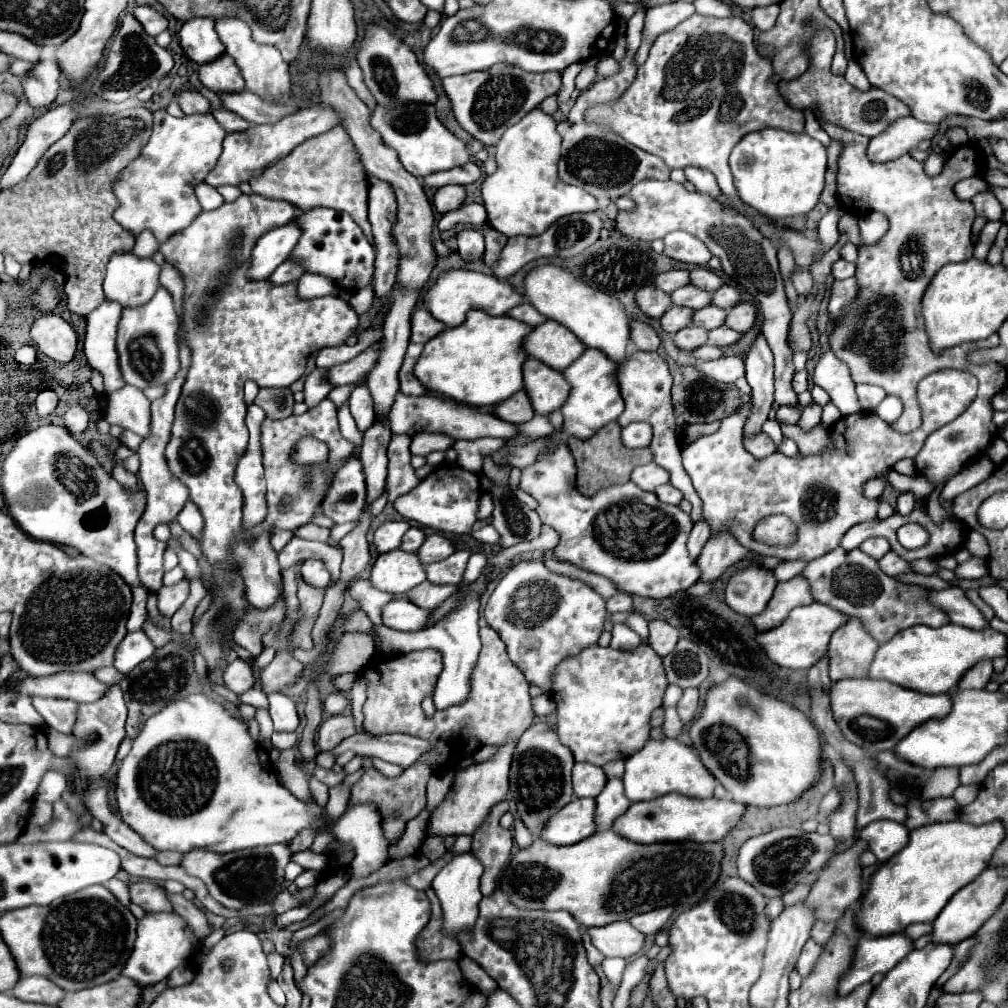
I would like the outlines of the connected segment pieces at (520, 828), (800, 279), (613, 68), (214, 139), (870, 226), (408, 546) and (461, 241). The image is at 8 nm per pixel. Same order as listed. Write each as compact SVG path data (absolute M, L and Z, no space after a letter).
M520 818L514 820L514 840L516 840L516 844L520 848L530 846L530 842L532 842L532 834L530 834L530 830L524 826L524 822Z
M804 270L804 272L792 272L792 284L794 284L794 288L796 288L796 292L800 294L800 296L804 296L804 298L810 298L812 296L812 292L814 292L814 280L812 280L812 274L808 272L808 270Z
M608 57L605 60L596 64L597 74L600 77L609 77L616 74L619 71L619 65L612 57Z
M156 110L150 142L144 146L142 154L114 182L114 192L120 200L120 206L114 212L114 220L122 228L132 232L132 236L138 236L144 230L150 230L160 244L166 242L172 234L178 234L180 230L184 230L202 212L202 208L194 196L194 186L206 182L208 172L216 166L224 138L226 138L226 132L210 114L194 114L194 116L174 118L166 110Z
M866 214L864 218L860 218L860 244L858 244L858 248L872 246L886 232L888 232L888 220L882 214Z
M410 528L408 534L404 534L404 542L400 544L400 548L406 552L418 552L418 546L424 544L424 538L426 534L422 528Z
M462 230L458 236L458 254L464 262L478 262L484 254L484 236L480 230Z

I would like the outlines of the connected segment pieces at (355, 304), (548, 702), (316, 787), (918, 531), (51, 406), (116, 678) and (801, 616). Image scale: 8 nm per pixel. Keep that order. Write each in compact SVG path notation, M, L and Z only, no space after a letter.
M368 284L368 286L364 286L364 290L354 292L349 303L357 314L362 314L362 312L366 312L370 308L372 300L374 300L374 290L372 290L372 284Z
M542 694L542 696L534 698L532 704L534 704L536 716L550 716L552 712L556 712L556 702L548 694Z
M312 778L312 780L310 780L310 790L312 790L314 802L318 802L320 808L324 808L326 802L328 802L328 786L322 784L322 782L318 782L316 778Z
M904 524L898 530L898 542L906 550L916 550L928 542L928 530L922 528L920 524Z
M43 390L38 394L35 400L37 414L40 417L51 414L57 407L59 398L52 390Z
M108 666L108 668L102 668L102 670L96 670L94 676L100 678L102 682L106 682L106 684L120 684L120 678L124 678L124 674L120 674L114 666Z
M814 602L810 606L800 606L792 610L792 614L788 614L788 618L780 626L776 626L776 630L756 634L756 642L760 642L760 648L764 650L764 654L768 654L768 658L772 658L772 662L776 662L778 666L806 670L814 666L818 658L828 650L832 632L840 628L846 620L848 616L836 612L834 608Z

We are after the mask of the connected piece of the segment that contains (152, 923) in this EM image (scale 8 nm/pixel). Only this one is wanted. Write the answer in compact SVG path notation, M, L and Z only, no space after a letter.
M156 912L156 914L146 914L138 922L138 938L134 942L132 954L120 972L120 976L128 976L130 980L138 982L140 988L154 986L156 982L162 982L174 968L186 964L190 952L196 946L194 932L188 928L182 916L178 914L168 914L168 912Z

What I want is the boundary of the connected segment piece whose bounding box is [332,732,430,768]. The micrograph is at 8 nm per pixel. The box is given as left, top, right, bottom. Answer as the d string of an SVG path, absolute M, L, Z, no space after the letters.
M360 732L354 734L346 740L342 740L332 754L340 756L346 750L352 750L354 754L360 756L378 756L386 762L398 764L402 768L412 766L420 754L424 754L428 750L428 742L408 736L408 734L384 734L384 736L372 736L368 732Z

